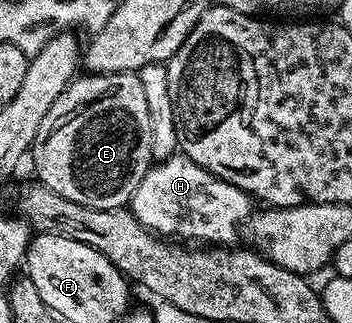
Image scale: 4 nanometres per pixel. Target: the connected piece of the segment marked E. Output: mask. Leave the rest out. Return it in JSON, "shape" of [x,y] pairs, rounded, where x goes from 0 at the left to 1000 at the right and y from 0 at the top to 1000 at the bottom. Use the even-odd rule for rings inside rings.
{"shape":[[[244,226],[196,257],[190,276],[145,322],[122,384],[94,437],[88,502],[102,560],[236,632],[247,644],[341,650],[375,616],[395,582],[406,545],[420,533],[435,486],[429,483],[429,356],[418,350],[418,307],[406,285],[398,226],[270,229]]]}

